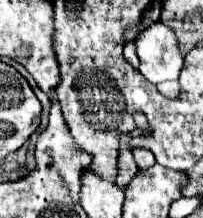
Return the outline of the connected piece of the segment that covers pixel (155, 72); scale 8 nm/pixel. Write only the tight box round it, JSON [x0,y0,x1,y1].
[135,23,183,83]

